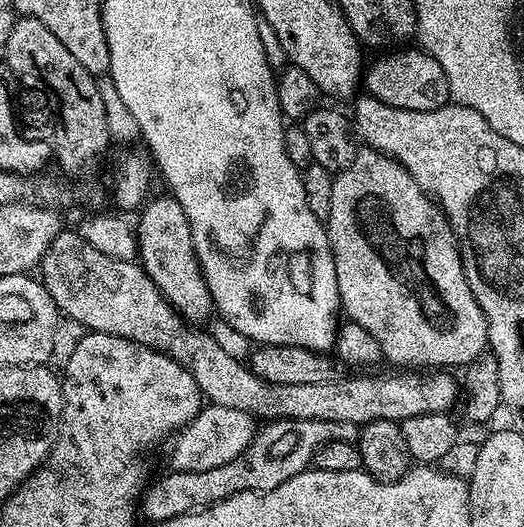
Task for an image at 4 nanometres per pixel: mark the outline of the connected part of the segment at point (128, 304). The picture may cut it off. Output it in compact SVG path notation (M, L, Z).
M64 229L52 241L38 266L38 273L59 309L59 312L84 326L87 330L103 332L105 335L124 337L144 344L155 351L162 351L189 369L203 396L214 405L230 407L251 413L256 419L264 421L326 420L332 422L348 421L357 425L370 423L374 419L401 421L408 417L423 415L429 411L449 412L450 406L460 399L460 383L450 373L398 373L377 379L374 373L358 373L356 377L335 377L317 385L276 385L256 377L249 366L232 357L212 336L202 329L188 324L178 309L151 281L147 273L135 260L118 260L104 255L92 247L74 229Z

